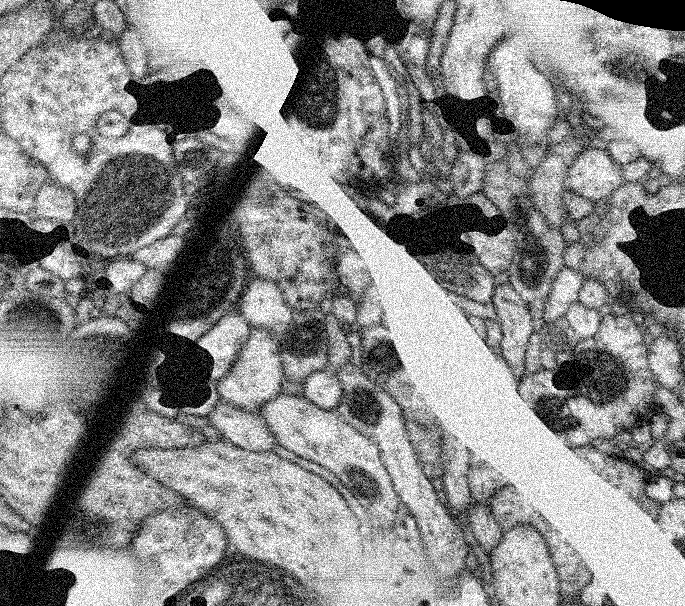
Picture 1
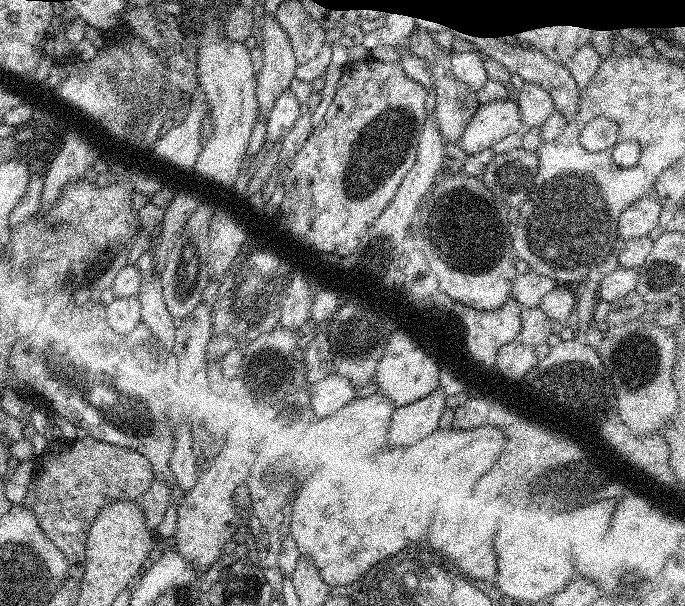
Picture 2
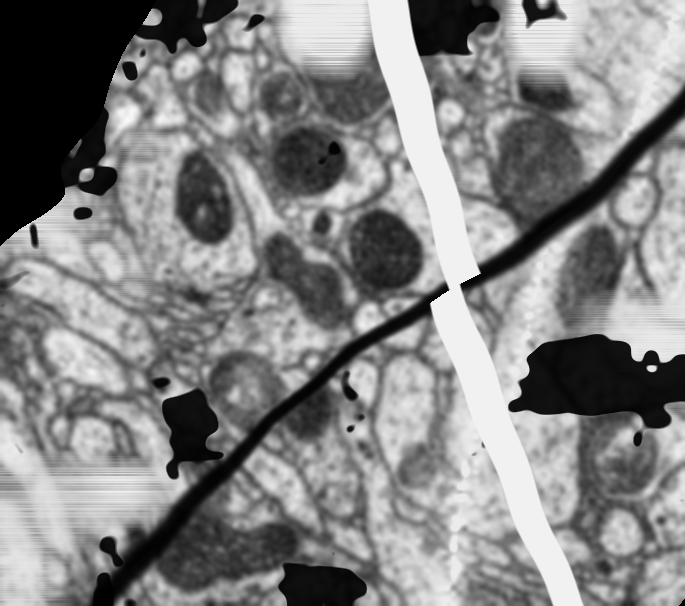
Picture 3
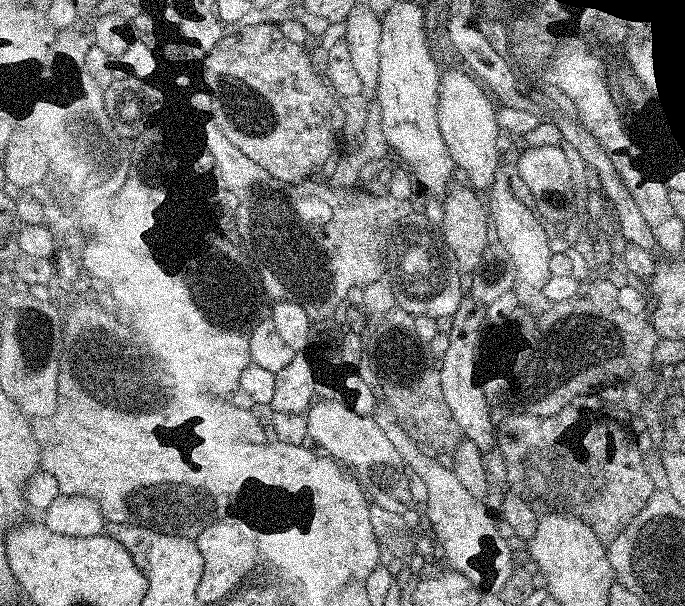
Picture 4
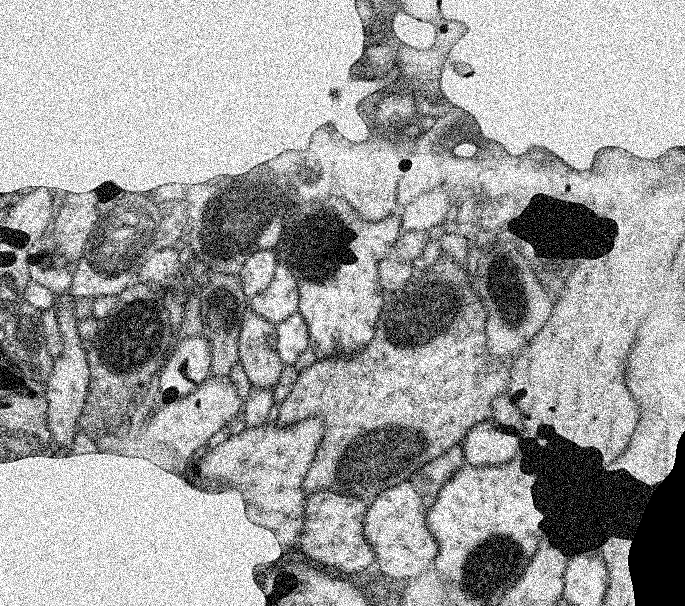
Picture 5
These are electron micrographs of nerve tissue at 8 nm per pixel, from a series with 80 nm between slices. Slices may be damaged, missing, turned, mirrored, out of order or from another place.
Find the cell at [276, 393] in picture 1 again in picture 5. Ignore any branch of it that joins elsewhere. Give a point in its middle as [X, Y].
[256, 343]

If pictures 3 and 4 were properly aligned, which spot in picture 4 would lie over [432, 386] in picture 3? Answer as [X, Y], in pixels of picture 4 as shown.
[317, 437]

